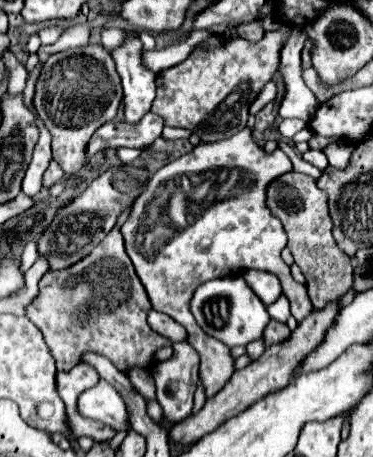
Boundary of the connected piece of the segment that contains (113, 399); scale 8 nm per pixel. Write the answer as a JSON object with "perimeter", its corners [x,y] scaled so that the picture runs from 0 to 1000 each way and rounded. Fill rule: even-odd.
{"perimeter":[[[271,832],[260,845],[228,853],[212,867],[206,902],[223,915],[265,919],[287,932],[303,932],[303,937],[314,937],[314,945],[330,941],[330,937],[346,937],[335,880],[314,862],[314,853],[282,832]]]}

